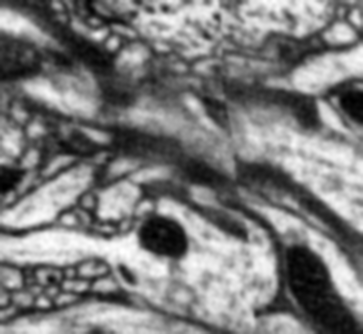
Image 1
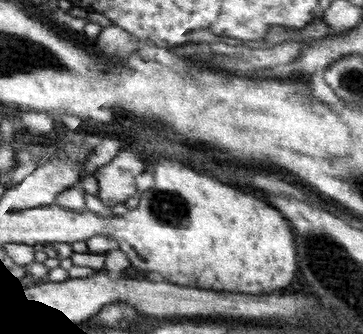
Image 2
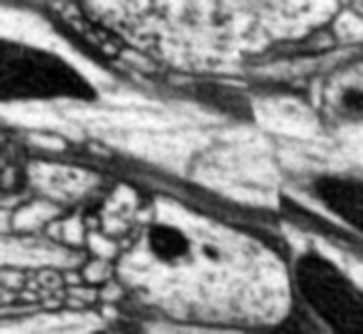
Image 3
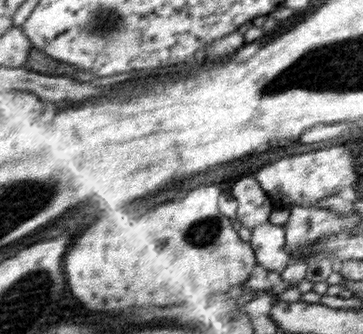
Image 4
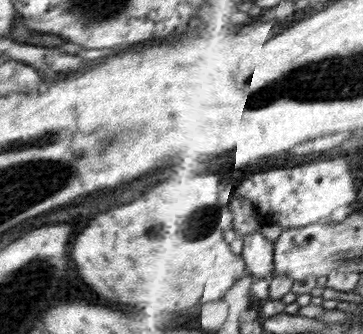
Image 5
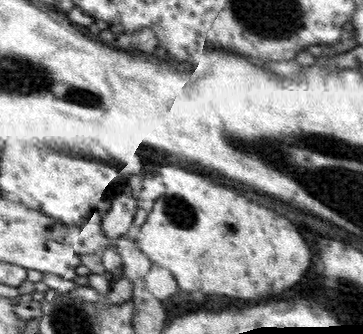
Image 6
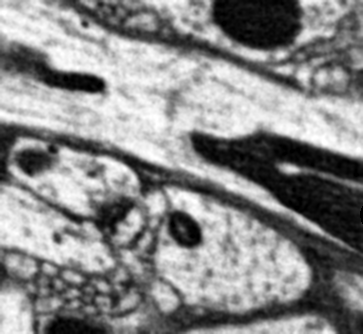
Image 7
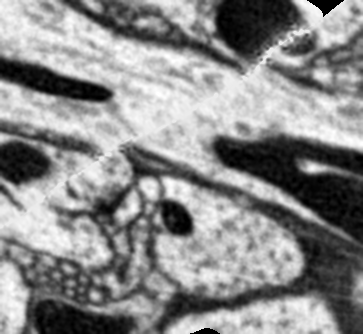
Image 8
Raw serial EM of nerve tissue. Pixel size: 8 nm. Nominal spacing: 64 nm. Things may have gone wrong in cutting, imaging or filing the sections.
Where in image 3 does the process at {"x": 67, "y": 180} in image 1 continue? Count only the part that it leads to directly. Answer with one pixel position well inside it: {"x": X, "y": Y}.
{"x": 30, "y": 219}

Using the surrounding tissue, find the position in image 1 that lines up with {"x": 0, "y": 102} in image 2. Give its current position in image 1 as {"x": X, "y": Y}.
{"x": 24, "y": 108}

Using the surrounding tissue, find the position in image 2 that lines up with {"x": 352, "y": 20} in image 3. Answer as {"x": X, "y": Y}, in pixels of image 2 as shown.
{"x": 350, "y": 4}

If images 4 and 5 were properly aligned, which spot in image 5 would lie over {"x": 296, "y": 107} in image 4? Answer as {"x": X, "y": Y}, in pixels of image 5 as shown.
{"x": 284, "y": 118}

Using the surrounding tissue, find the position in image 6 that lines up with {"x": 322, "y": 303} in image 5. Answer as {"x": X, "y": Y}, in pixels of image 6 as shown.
{"x": 31, "y": 299}

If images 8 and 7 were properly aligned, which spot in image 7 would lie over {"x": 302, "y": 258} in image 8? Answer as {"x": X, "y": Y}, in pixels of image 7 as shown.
{"x": 310, "y": 270}

